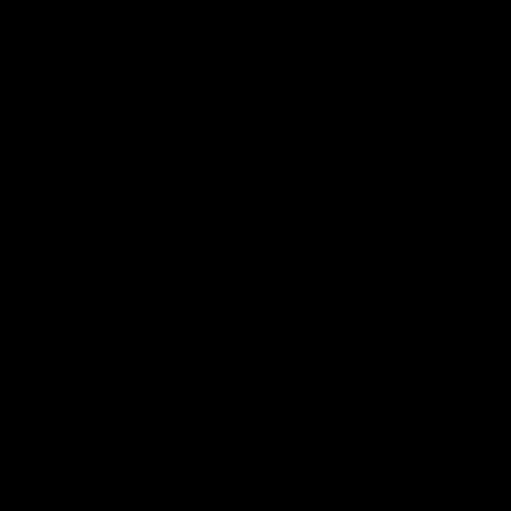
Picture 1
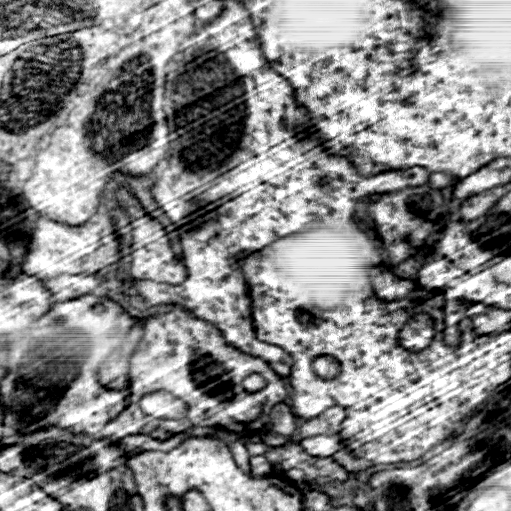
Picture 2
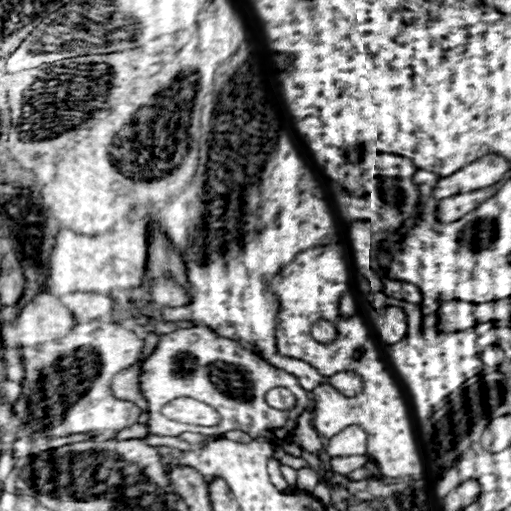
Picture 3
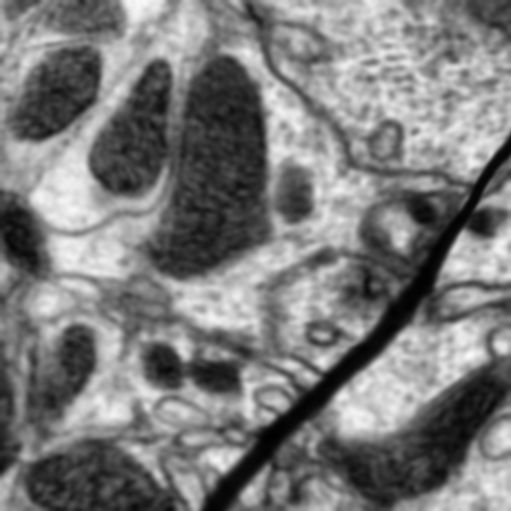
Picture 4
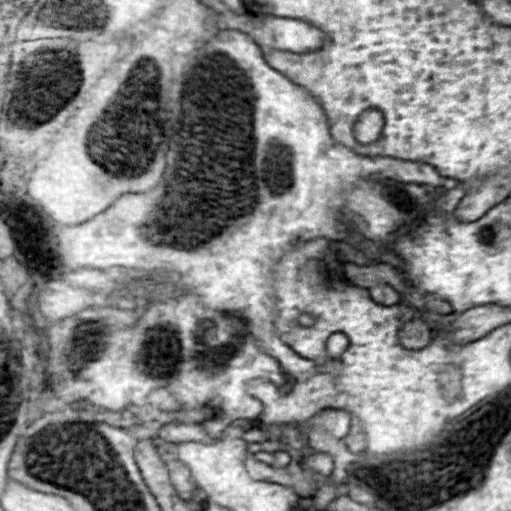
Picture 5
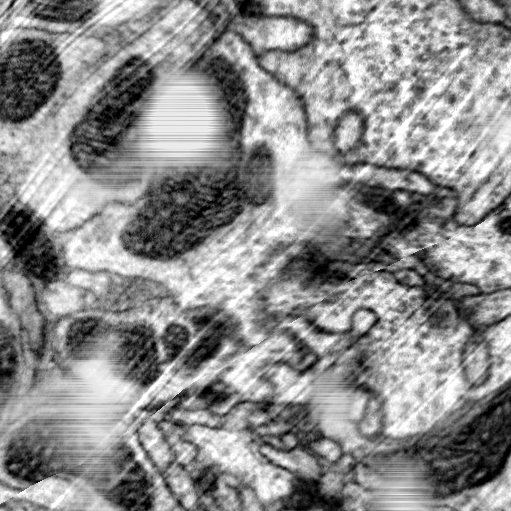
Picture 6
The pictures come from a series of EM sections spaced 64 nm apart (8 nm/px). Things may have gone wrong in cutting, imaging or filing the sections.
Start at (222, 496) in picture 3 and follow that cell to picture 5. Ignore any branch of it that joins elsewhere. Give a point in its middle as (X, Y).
(182, 482)

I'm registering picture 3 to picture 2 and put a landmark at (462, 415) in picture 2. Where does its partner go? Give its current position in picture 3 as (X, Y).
(434, 407)

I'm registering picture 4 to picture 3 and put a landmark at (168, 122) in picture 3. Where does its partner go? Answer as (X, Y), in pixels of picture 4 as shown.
(142, 120)

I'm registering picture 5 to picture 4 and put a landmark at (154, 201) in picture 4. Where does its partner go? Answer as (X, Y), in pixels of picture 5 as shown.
(155, 176)

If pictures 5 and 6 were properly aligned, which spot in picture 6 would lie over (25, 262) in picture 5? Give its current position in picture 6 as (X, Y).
(20, 264)

